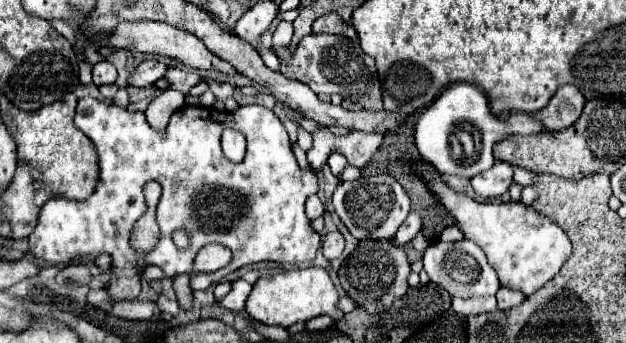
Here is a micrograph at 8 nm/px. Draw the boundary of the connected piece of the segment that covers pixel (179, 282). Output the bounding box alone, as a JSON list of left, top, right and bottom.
[172,274,192,310]

